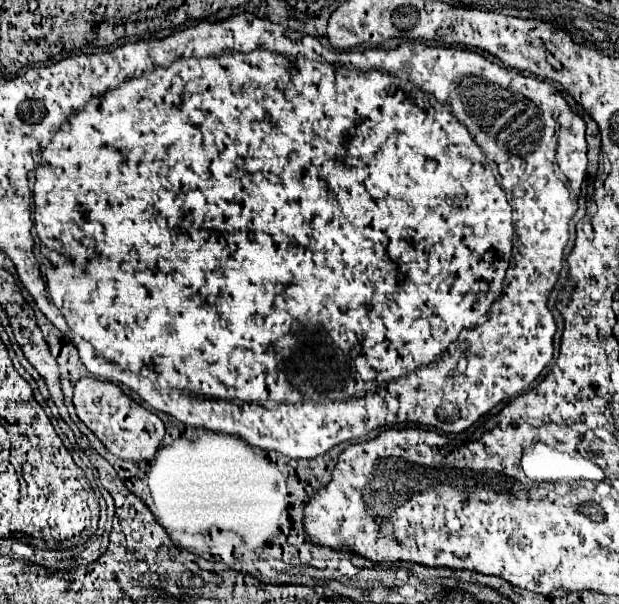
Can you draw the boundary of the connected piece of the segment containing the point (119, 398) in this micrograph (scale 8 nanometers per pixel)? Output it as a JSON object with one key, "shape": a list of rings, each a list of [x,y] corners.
{"shape":[[[81,378],[75,384],[73,404],[79,420],[105,444],[105,448],[121,460],[151,460],[165,436],[163,420],[131,400],[117,384],[97,380],[97,378]]]}

